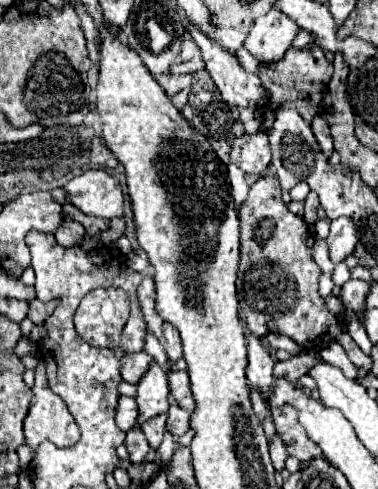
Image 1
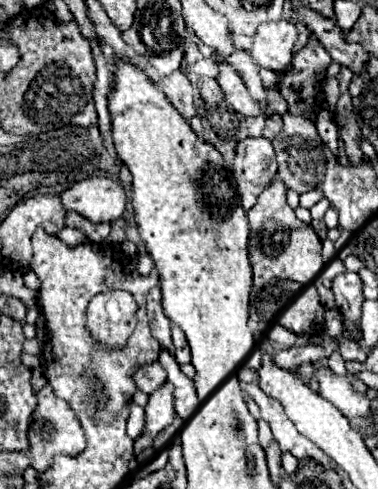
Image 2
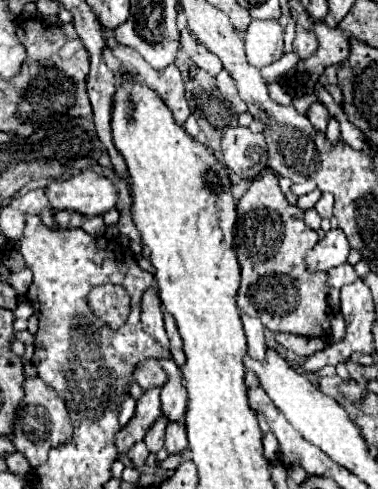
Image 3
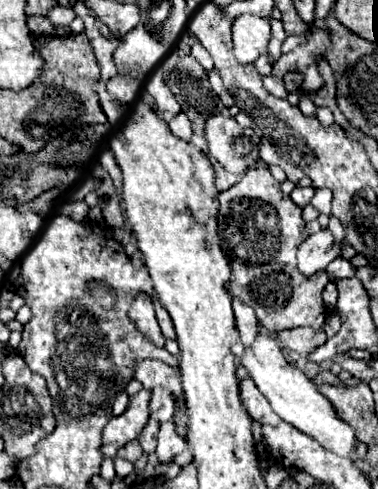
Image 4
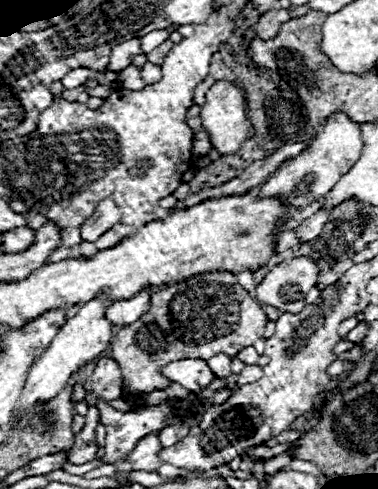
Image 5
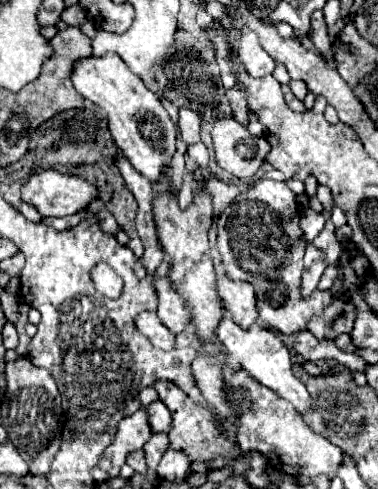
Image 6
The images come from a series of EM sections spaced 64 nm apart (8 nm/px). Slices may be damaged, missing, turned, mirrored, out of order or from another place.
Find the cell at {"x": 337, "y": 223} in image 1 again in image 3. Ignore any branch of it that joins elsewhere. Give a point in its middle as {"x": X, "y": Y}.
{"x": 334, "y": 250}

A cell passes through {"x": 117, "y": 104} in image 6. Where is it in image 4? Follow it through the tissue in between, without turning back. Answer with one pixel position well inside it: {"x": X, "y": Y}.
{"x": 125, "y": 88}

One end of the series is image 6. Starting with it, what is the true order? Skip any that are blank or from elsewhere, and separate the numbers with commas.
6, 5, 4, 3, 2, 1

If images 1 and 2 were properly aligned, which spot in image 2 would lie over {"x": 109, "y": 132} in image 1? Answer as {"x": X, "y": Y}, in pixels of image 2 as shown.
{"x": 114, "y": 137}

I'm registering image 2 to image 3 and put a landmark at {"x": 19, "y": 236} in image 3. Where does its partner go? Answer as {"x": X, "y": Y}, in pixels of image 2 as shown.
{"x": 24, "y": 241}

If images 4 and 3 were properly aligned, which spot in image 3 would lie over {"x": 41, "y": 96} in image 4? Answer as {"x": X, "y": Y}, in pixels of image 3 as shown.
{"x": 30, "y": 88}

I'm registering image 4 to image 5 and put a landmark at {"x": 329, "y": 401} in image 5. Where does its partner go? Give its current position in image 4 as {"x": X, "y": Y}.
{"x": 357, "y": 122}

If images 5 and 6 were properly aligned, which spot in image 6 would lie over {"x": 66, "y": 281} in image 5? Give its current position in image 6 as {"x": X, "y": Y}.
{"x": 209, "y": 371}

